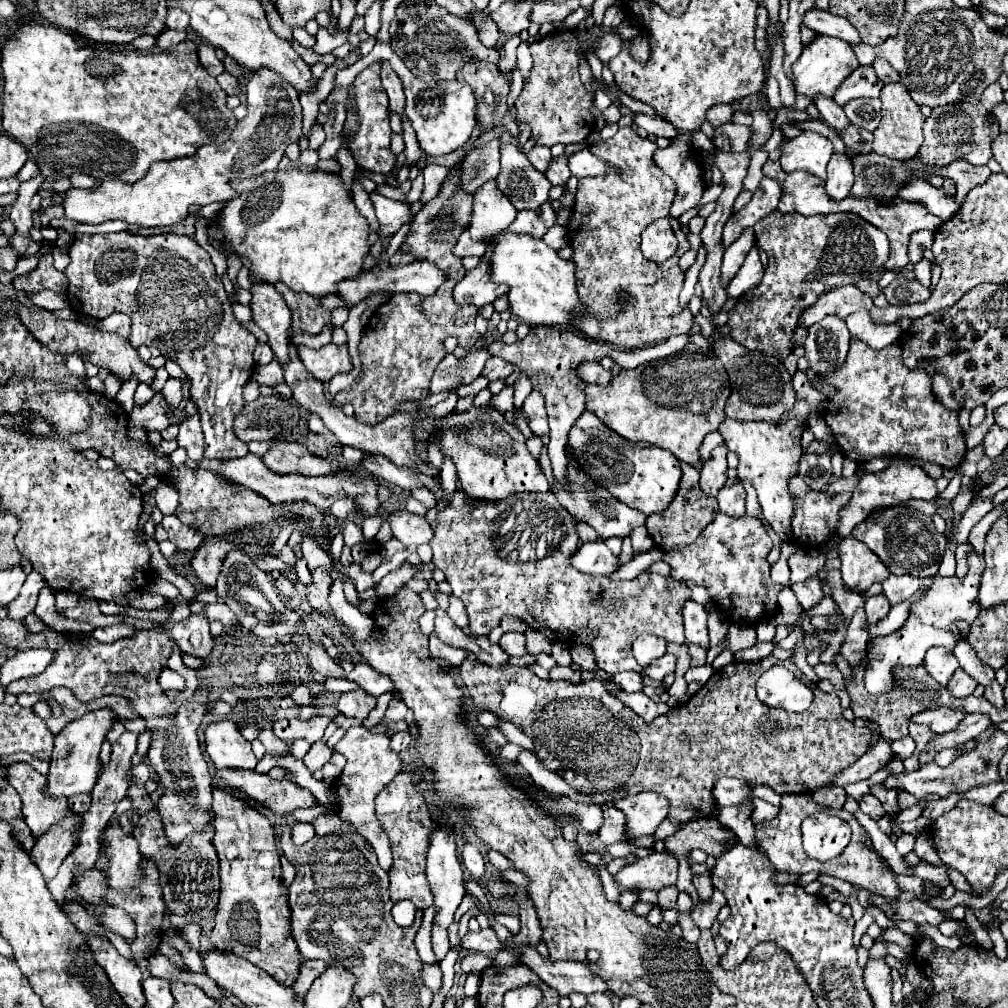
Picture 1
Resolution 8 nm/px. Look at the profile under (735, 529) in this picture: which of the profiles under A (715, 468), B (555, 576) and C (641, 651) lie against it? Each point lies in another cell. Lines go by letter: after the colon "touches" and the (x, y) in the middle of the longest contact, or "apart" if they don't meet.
A: apart
B: touches (694, 583)
C: apart

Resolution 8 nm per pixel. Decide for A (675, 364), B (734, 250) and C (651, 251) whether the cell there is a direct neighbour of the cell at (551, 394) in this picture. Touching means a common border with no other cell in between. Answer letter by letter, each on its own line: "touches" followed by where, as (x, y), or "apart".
A: touches (657, 360)
B: apart
C: apart

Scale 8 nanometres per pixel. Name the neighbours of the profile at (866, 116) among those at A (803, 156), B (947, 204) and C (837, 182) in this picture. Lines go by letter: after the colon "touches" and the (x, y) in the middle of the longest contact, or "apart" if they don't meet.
A: apart
B: apart
C: apart

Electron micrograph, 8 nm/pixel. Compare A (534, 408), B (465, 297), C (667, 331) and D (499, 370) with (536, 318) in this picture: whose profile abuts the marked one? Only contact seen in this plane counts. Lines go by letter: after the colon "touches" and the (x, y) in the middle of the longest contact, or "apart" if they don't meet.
A: apart
B: touches (490, 269)
C: touches (579, 296)
D: apart

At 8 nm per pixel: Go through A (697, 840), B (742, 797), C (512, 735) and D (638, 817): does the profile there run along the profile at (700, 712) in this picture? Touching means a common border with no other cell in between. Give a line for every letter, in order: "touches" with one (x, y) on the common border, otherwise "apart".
A: touches (694, 818)
B: touches (726, 776)
C: touches (520, 729)
D: touches (645, 791)

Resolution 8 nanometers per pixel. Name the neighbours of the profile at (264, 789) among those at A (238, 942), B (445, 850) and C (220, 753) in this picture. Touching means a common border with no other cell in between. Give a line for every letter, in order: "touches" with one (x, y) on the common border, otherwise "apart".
A: touches (233, 792)
B: apart
C: touches (234, 769)

